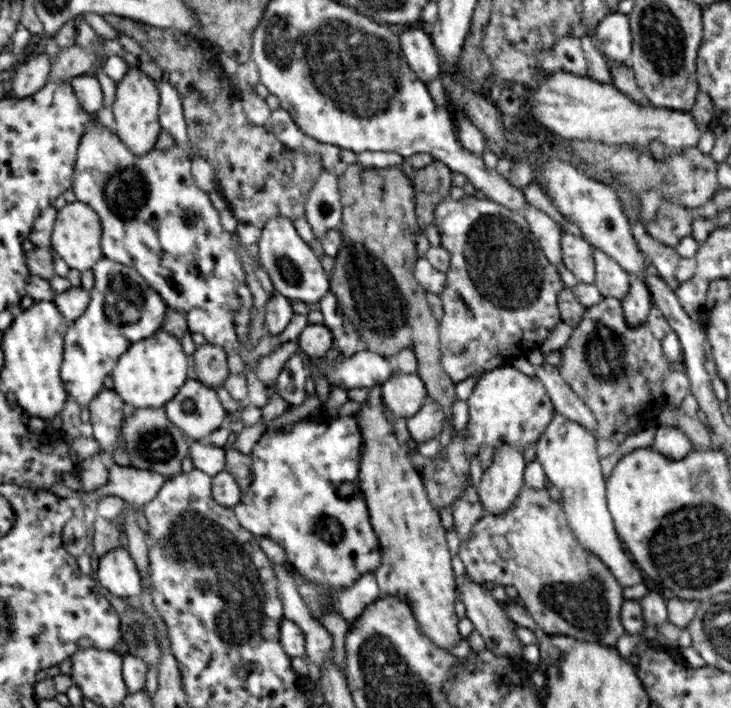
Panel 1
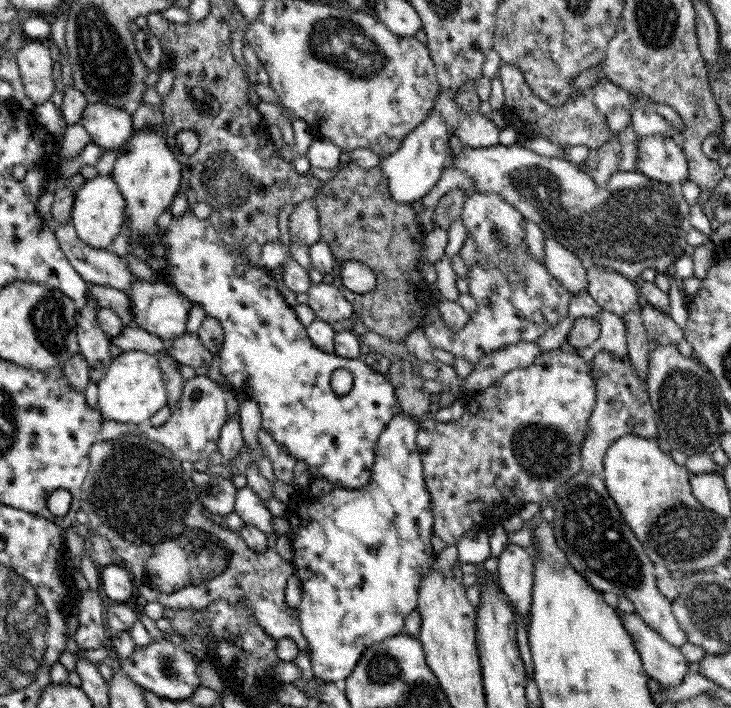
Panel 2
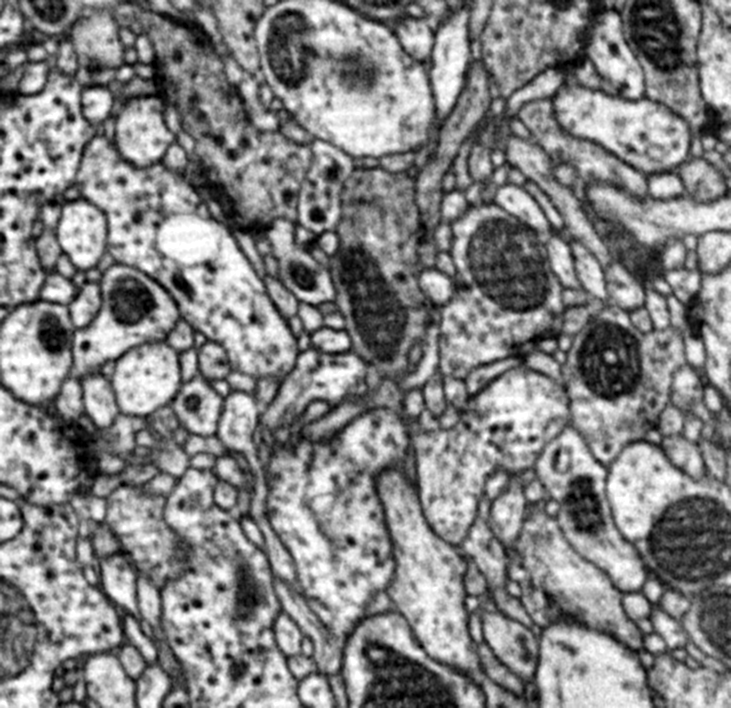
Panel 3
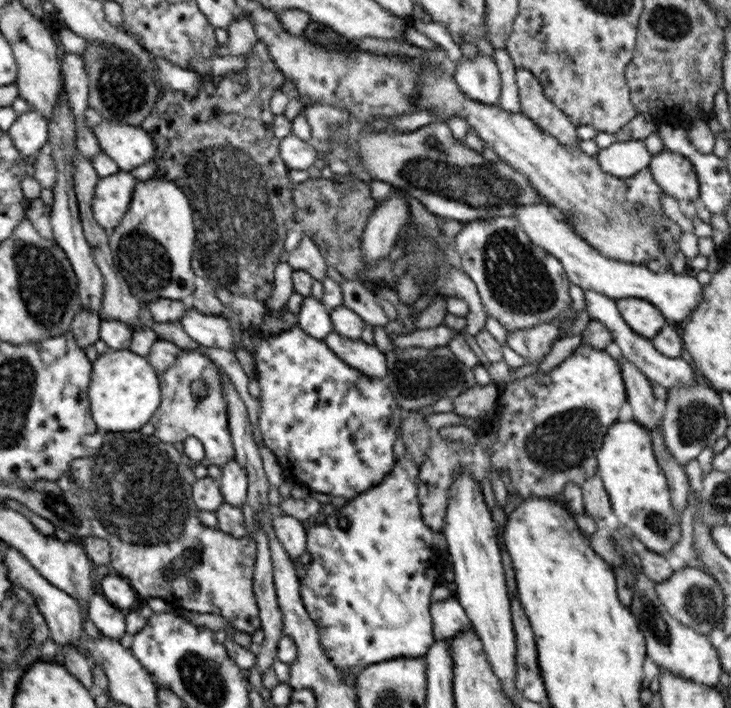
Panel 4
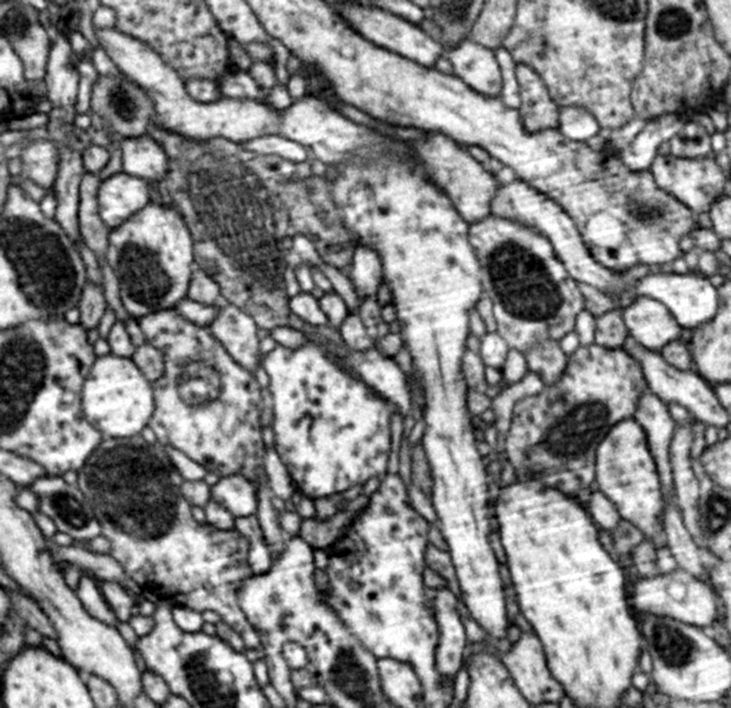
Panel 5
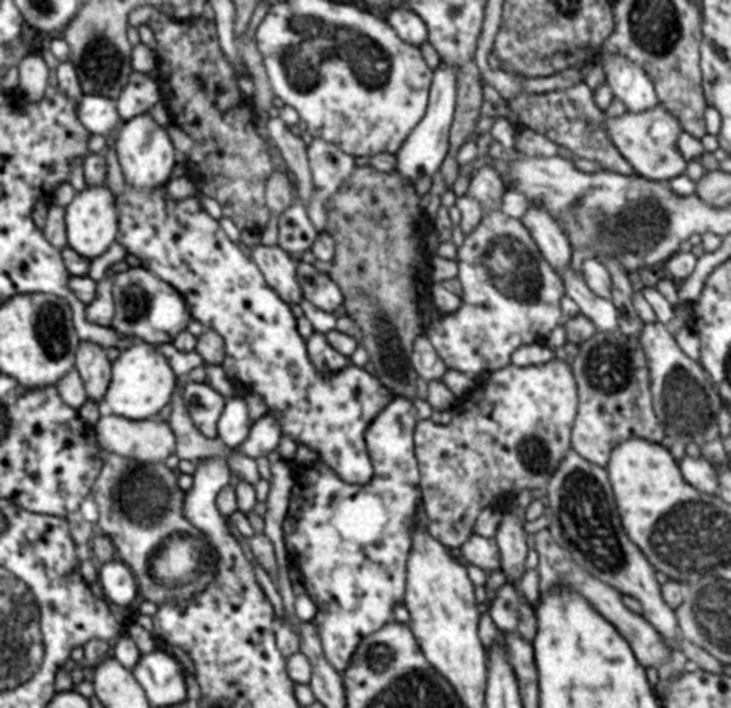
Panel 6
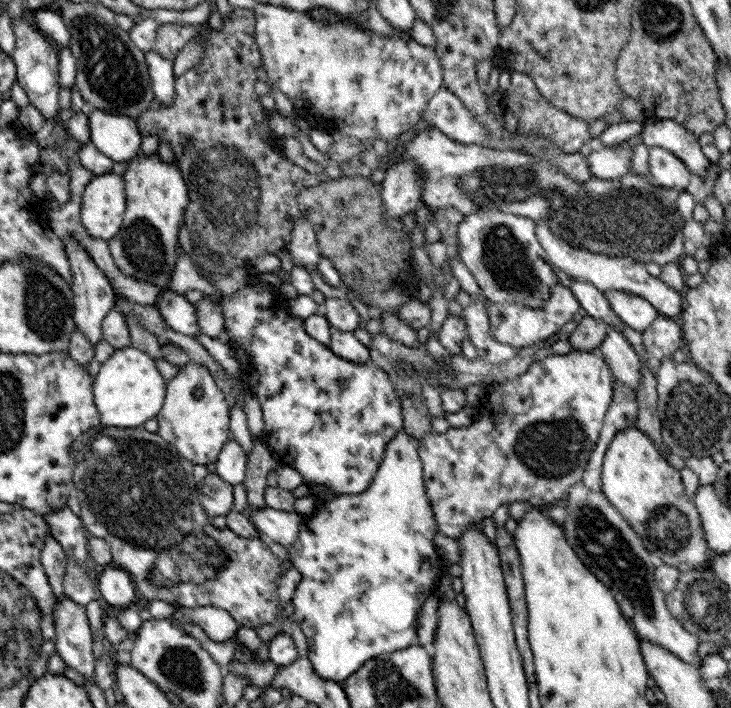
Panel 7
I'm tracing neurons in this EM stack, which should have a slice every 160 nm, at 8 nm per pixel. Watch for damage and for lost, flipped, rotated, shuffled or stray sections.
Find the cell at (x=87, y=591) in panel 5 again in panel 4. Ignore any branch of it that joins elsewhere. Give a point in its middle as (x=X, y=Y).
(x=113, y=624)

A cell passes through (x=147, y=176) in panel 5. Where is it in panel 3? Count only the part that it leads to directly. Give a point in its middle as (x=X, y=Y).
(x=97, y=102)

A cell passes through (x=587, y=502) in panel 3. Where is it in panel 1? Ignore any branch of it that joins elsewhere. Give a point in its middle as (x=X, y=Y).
(x=569, y=453)

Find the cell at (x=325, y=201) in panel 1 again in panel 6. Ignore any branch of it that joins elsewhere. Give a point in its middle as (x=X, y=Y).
(x=329, y=165)

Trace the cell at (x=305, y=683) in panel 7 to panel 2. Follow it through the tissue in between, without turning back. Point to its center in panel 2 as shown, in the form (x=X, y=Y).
(x=330, y=694)

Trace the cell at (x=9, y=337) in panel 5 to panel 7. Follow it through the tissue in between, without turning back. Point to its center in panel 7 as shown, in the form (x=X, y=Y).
(x=11, y=440)

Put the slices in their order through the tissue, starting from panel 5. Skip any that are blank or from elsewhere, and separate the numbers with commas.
5, 4, 7, 2, 6, 3, 1

